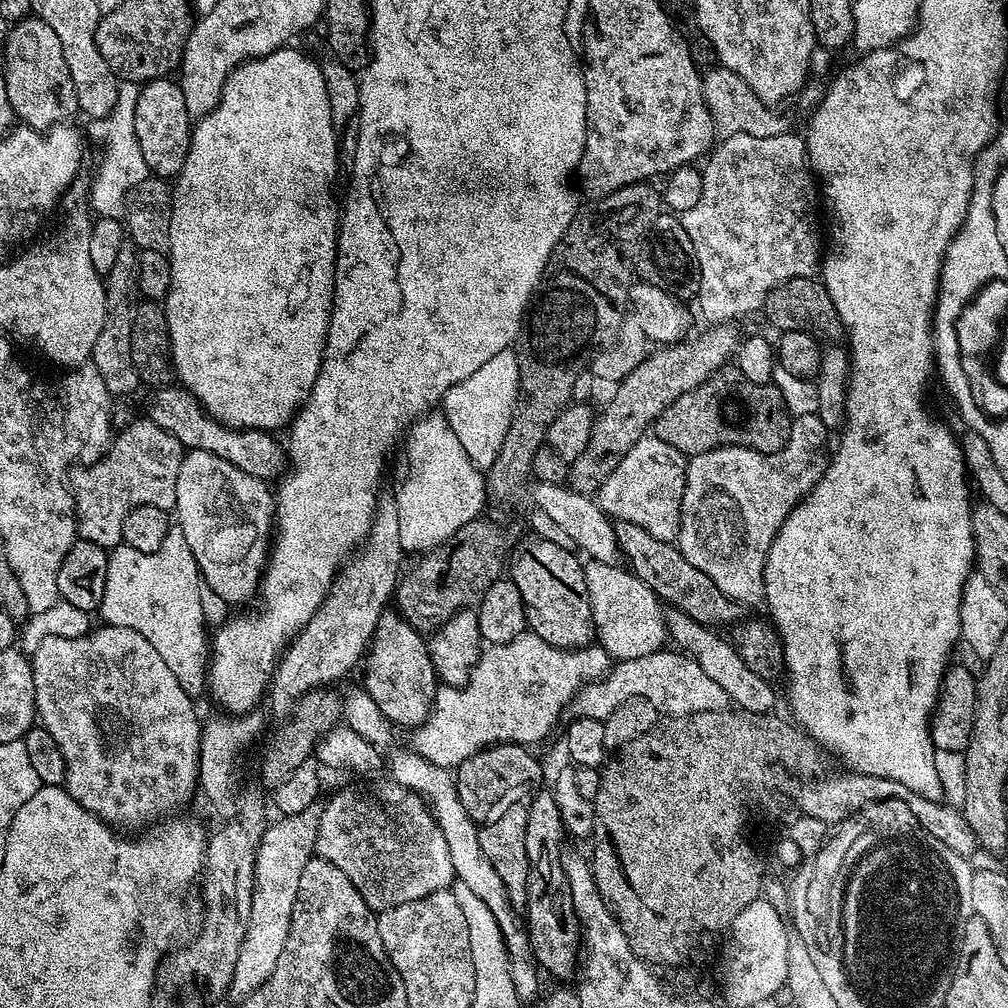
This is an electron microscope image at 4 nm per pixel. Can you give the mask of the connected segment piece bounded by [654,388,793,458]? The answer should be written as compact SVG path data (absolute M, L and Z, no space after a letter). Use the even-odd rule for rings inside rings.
M696 388L692 392L682 394L682 398L670 402L670 406L666 406L666 410L662 410L662 414L655 422L654 434L662 442L670 442L670 446L674 446L688 458L697 456L699 452L723 448L726 444L741 444L741 446L746 448L746 442L750 442L750 438L752 438L752 449L756 452L781 452L790 438L793 417L791 415L782 416L782 414L780 414L780 411L785 408L781 393L778 393L776 400L778 400L778 402L774 402L774 412L772 412L774 416L770 414L770 422L768 422L768 426L766 426L766 434L758 436L754 430L750 430L750 432L748 432L748 430L746 430L746 432L740 430L740 432L738 432L736 428L740 428L740 426L738 426L736 422L732 422L732 424L730 424L730 422L724 422L724 420L722 420L722 422L716 422L716 418L714 418L714 416L718 416L718 414L716 414L718 408L714 408L716 404L712 404L710 395L702 394L701 390ZM701 395L702 402L704 402L704 398L710 400L710 406L706 408L706 410L708 410L706 414L710 414L710 416L690 416L690 408L692 408L692 406L694 406L694 410L698 410L696 406L698 406L698 396ZM776 414L778 414L778 418L776 418ZM776 424L778 424L778 428L776 428ZM720 430L722 430L722 441L720 441Z

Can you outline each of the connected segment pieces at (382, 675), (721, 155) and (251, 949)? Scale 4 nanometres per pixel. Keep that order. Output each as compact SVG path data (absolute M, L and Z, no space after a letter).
M385 610L378 618L372 634L372 643L362 661L364 680L362 686L378 702L378 710L393 725L401 724L407 730L424 723L436 697L438 677L434 662L428 653L427 639L410 626L395 610Z
M794 132L770 138L754 138L754 134L726 136L703 161L702 196L692 210L682 213L679 221L690 234L690 242L694 242L694 254L698 254L700 312L709 325L740 322L751 312L759 313L770 290L790 278L815 277L821 267L820 220L816 217L818 184L808 163L808 149Z
M302 815L279 817L265 829L262 842L255 854L254 886L248 923L244 926L244 940L238 954L236 976L228 985L227 999L244 1000L258 990L274 974L282 950L286 950L286 938L290 934L290 918L294 910L294 898L298 894L298 881L302 878L302 866L312 859L315 851L318 818Z

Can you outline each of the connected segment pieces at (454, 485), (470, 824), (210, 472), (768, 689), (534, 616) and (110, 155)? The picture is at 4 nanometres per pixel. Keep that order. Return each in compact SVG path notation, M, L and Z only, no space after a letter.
M425 414L412 425L406 436L406 444L408 440L408 477L404 480L404 485L400 488L400 496L398 495L398 538L400 545L405 553L423 554L431 552L437 548L442 542L446 542L458 530L462 530L462 526L466 526L470 521L477 519L481 515L480 512L486 508L486 476L481 469L477 468L475 462L466 454L466 450L462 450L462 442L458 442L458 434L454 434L454 430L450 430L448 420L442 414Z
M396 748L389 760L387 757L386 768L388 764L389 770L392 771L389 772L391 779L403 788L408 788L411 792L416 792L424 797L424 803L428 805L432 817L438 822L438 826L446 838L446 846L450 846L450 860L454 862L456 880L470 886L470 890L474 890L474 894L478 894L478 898L482 898L482 902L486 902L490 914L494 914L494 922L498 922L498 926L502 930L502 938L508 951L510 976L514 978L514 990L518 990L518 998L521 1002L528 1002L528 1000L534 999L540 990L542 972L531 950L528 929L522 926L521 917L520 920L516 917L518 912L511 904L506 886L501 878L498 878L498 871L494 870L482 852L477 832L478 824L471 820L470 816L466 814L465 807L459 802L453 773L449 769L434 766L429 760L417 754L415 750L405 748Z
M185 451L182 468L178 470L174 520L182 534L186 534L186 546L190 546L190 554L194 554L202 580L220 594L227 605L244 604L259 593L270 541L274 536L274 492L265 481L242 474L238 466L230 466L230 462L226 462L226 458L218 458L218 454Z
M672 610L664 617L664 625L668 628L668 634L673 644L679 651L689 655L698 662L698 666L706 674L706 678L718 682L718 686L722 686L722 690L726 690L729 701L741 712L766 712L771 713L772 708L776 704L776 692L769 681L758 678L758 674L754 674L754 670L750 670L750 666L746 666L746 662L742 662L742 658L732 647L727 639L724 640L719 635L719 631L707 628L704 624L694 622L694 618L690 618L686 614Z
M531 534L525 536L525 540L518 541L511 549L510 559L506 564L506 572L521 595L525 606L527 627L535 636L542 638L542 642L548 642L550 646L555 648L571 650L589 647L596 635L596 627L592 621L590 594L586 590L584 564L581 557L575 551L554 546L554 542L546 542L546 538L541 536Z
M123 81L118 92L118 101L114 110L102 119L89 119L88 132L96 140L102 140L104 158L98 170L98 176L90 184L89 205L97 217L106 217L123 221L128 214L128 198L133 189L149 177L149 170L138 136L134 131L134 111L137 106L139 85Z

